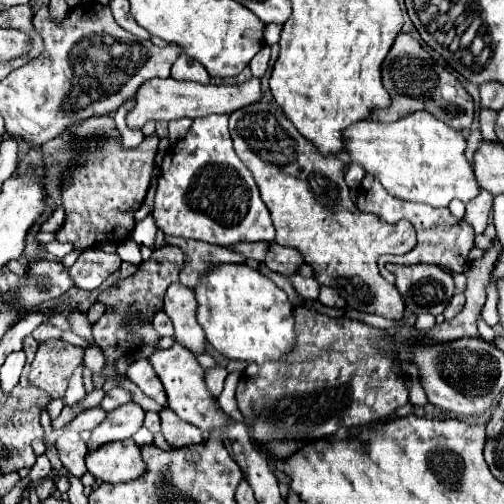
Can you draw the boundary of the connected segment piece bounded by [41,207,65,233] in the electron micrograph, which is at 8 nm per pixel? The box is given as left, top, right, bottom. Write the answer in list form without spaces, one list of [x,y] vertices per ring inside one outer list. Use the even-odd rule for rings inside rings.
[[[57,207],[57,209],[51,213],[51,217],[41,225],[41,231],[49,231],[49,233],[53,233],[53,231],[57,231],[57,229],[63,225],[63,221],[65,221],[63,207]]]

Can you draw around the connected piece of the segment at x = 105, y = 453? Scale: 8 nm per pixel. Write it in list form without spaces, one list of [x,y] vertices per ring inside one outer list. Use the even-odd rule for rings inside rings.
[[[117,441],[99,447],[87,455],[87,469],[105,483],[133,481],[145,473],[145,461],[141,459],[141,447],[131,441]]]

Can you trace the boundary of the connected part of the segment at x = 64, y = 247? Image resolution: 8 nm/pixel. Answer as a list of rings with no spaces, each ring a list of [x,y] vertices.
[[[51,241],[47,245],[43,245],[43,251],[55,255],[55,257],[65,257],[67,253],[71,253],[71,245],[69,243],[59,243],[59,241]]]

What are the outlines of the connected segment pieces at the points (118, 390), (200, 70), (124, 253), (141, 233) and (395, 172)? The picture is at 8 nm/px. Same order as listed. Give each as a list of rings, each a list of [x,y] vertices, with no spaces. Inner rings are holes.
[[[115,387],[115,389],[111,389],[111,391],[105,395],[101,407],[103,407],[105,411],[113,411],[115,407],[129,403],[131,399],[133,399],[133,397],[131,397],[131,393],[129,393],[127,389],[123,389],[123,387]]]
[[[179,55],[179,59],[173,63],[171,77],[177,81],[195,81],[195,83],[211,81],[205,67],[201,67],[201,63],[197,63],[195,59],[189,59],[187,55]]]
[[[129,239],[129,241],[121,243],[121,245],[117,247],[117,253],[119,253],[119,257],[121,257],[123,261],[135,263],[135,265],[139,265],[139,263],[141,263],[141,247],[139,247],[133,239]]]
[[[147,215],[143,221],[137,223],[137,227],[133,229],[133,235],[131,235],[139,245],[145,245],[145,247],[153,247],[153,215]]]
[[[427,111],[411,113],[389,125],[365,119],[345,131],[345,151],[355,163],[373,173],[395,197],[431,207],[449,207],[451,199],[469,203],[479,195],[473,167],[465,157],[465,143],[461,131],[453,131]]]

